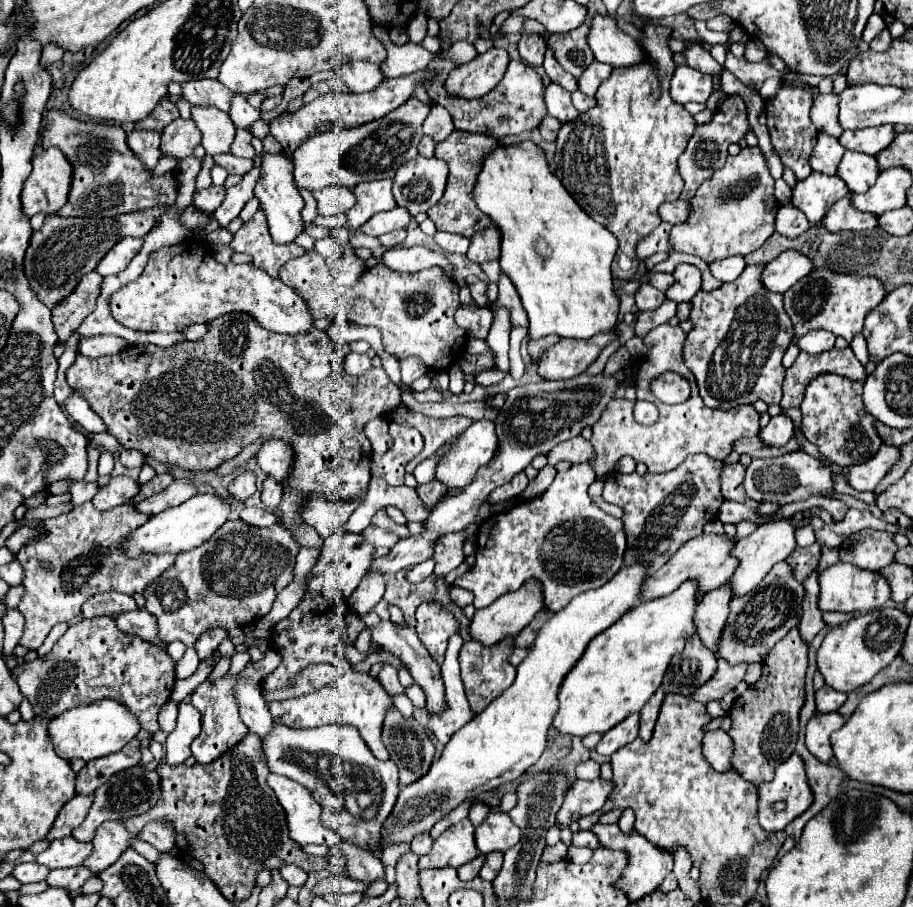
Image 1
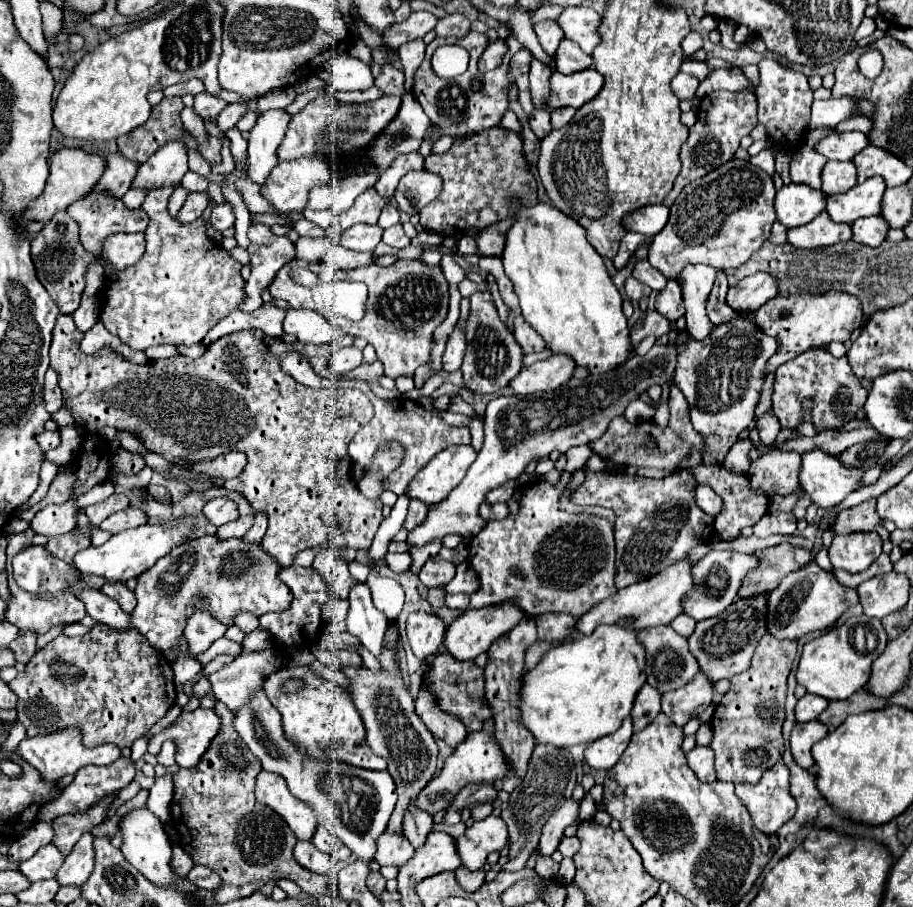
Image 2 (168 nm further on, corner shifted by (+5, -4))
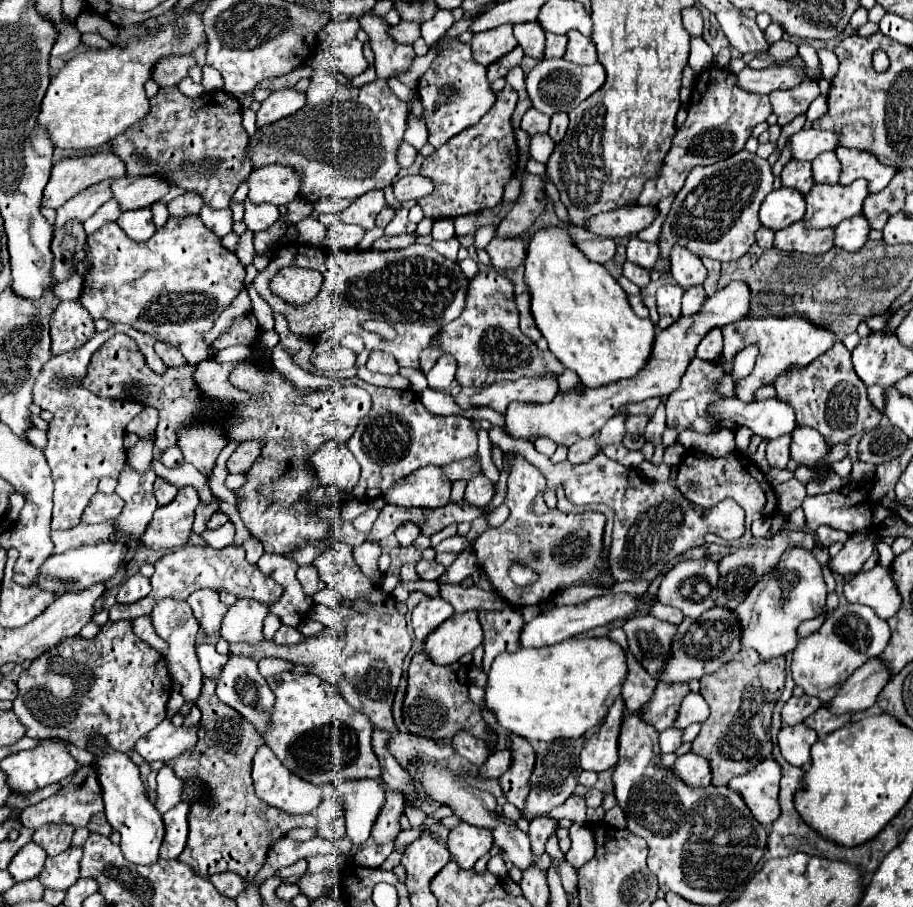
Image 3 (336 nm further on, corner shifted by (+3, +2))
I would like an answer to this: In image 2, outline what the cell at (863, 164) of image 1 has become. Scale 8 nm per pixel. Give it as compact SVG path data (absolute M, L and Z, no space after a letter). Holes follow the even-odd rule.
M827 162L821 172L821 190L825 194L847 192L857 184L857 170L853 162Z

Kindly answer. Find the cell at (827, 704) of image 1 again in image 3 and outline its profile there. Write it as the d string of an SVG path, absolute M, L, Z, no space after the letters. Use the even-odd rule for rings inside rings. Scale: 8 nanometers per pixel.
M803 694L801 698L791 696L787 700L787 704L781 710L781 718L783 718L783 726L795 726L799 722L803 722L807 716L811 716L817 708L821 706L821 700Z

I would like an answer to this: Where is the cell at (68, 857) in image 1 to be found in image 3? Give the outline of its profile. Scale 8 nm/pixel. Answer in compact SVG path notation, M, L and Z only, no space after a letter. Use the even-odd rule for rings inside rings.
M29 842L25 848L21 848L15 858L11 860L9 864L9 872L11 876L17 880L17 882L23 882L23 880L31 880L31 878L37 878L41 874L41 868L45 866L45 850L39 846L39 844L33 844Z

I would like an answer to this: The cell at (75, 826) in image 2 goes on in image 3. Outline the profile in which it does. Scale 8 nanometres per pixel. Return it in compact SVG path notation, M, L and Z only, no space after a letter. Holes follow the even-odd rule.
M45 824L35 830L33 842L43 846L49 856L57 856L71 846L73 832L75 828L69 828L65 824Z

